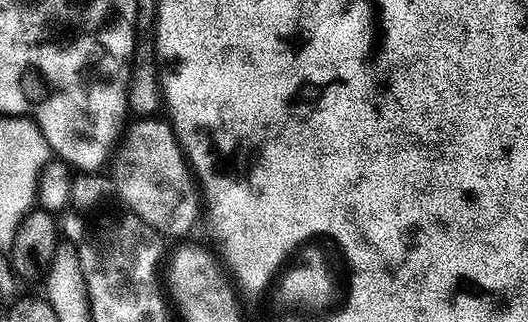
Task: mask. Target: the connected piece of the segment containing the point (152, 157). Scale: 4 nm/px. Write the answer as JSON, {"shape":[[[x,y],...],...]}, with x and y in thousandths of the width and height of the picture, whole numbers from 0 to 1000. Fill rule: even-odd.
{"shape":[[[297,360],[259,366],[235,394],[210,478],[214,587],[220,612],[229,612],[244,637],[239,643],[286,696],[299,727],[343,745],[377,689],[377,581],[326,391],[301,370]]]}

